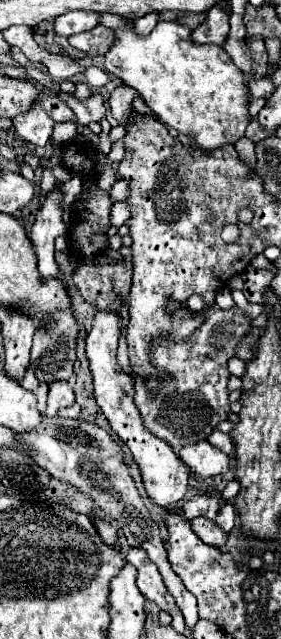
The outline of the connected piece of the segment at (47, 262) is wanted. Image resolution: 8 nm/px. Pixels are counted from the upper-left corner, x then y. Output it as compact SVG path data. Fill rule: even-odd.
M57 189L43 201L43 207L35 215L35 223L29 231L29 239L33 243L35 255L37 255L37 269L43 279L47 277L59 277L59 267L55 263L55 249L53 241L55 237L63 235L67 231L67 225L63 223L63 211L61 211L61 191Z

